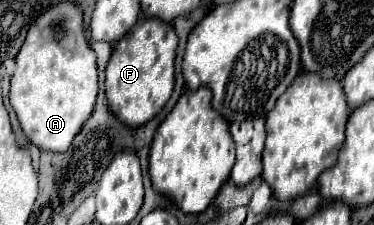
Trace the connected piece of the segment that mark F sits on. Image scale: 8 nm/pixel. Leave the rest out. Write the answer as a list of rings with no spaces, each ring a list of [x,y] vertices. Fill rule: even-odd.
[[[142,19],[120,39],[106,65],[106,101],[110,111],[128,127],[148,123],[172,95],[174,89],[174,55],[178,37],[174,29],[156,19]]]

